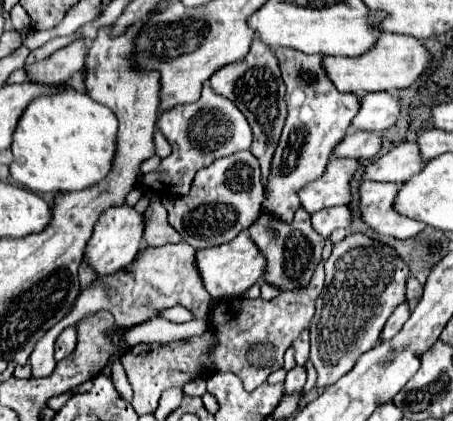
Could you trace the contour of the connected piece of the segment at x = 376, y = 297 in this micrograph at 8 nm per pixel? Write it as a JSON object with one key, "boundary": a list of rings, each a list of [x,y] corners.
{"boundary":[[[353,233],[345,237],[341,243],[333,247],[333,253],[329,261],[325,263],[325,287],[323,293],[317,299],[315,317],[311,321],[311,361],[317,369],[317,385],[315,387],[329,387],[337,383],[345,373],[349,373],[355,365],[355,361],[373,349],[379,343],[379,335],[383,331],[383,325],[391,317],[397,305],[405,299],[405,281],[409,275],[409,267],[399,259],[395,249],[389,245],[373,247],[373,241],[365,237],[363,233]]]}

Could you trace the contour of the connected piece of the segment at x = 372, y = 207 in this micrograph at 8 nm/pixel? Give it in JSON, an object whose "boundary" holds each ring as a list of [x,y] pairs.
{"boundary":[[[363,181],[359,185],[359,211],[365,225],[379,235],[395,239],[415,237],[425,229],[423,223],[407,219],[393,209],[393,199],[399,193],[401,183],[373,183]]]}

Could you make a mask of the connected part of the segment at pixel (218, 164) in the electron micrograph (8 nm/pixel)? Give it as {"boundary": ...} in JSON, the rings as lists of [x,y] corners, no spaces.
{"boundary":[[[239,151],[203,167],[195,175],[189,195],[163,199],[163,205],[169,211],[171,227],[181,233],[183,241],[195,249],[207,249],[229,243],[241,231],[249,229],[251,223],[255,223],[255,217],[259,217],[261,201],[263,185],[259,161],[251,155],[251,151]]]}

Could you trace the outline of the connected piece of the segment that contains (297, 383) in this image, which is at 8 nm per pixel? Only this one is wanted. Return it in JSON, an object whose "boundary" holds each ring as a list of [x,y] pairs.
{"boundary":[[[295,367],[293,371],[287,373],[285,387],[283,387],[283,395],[299,393],[303,397],[303,385],[305,385],[305,369],[303,367]]]}

